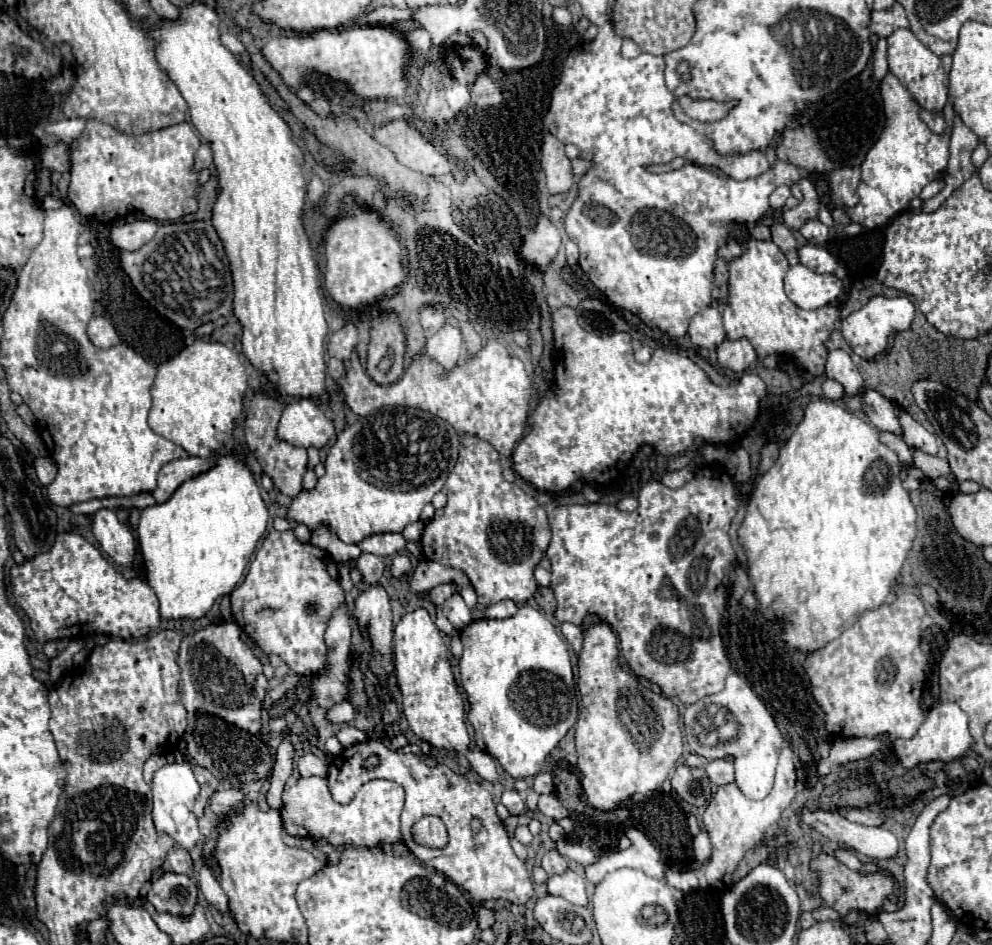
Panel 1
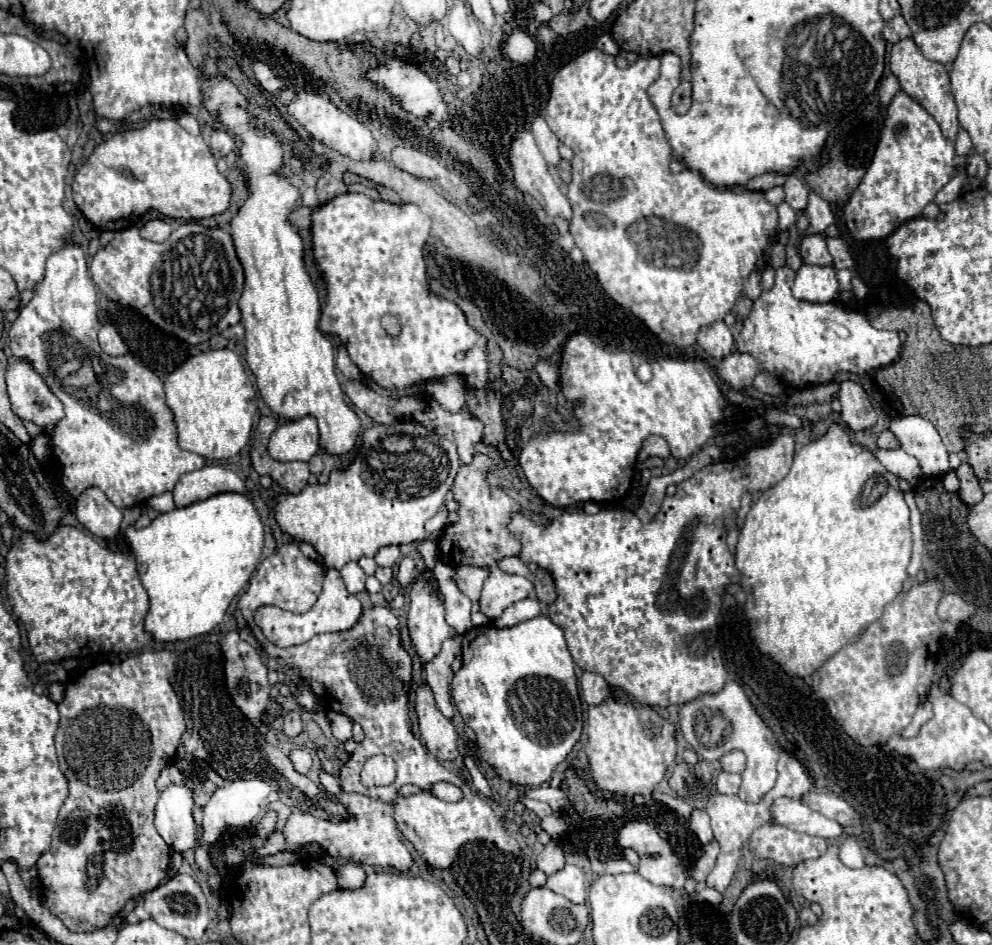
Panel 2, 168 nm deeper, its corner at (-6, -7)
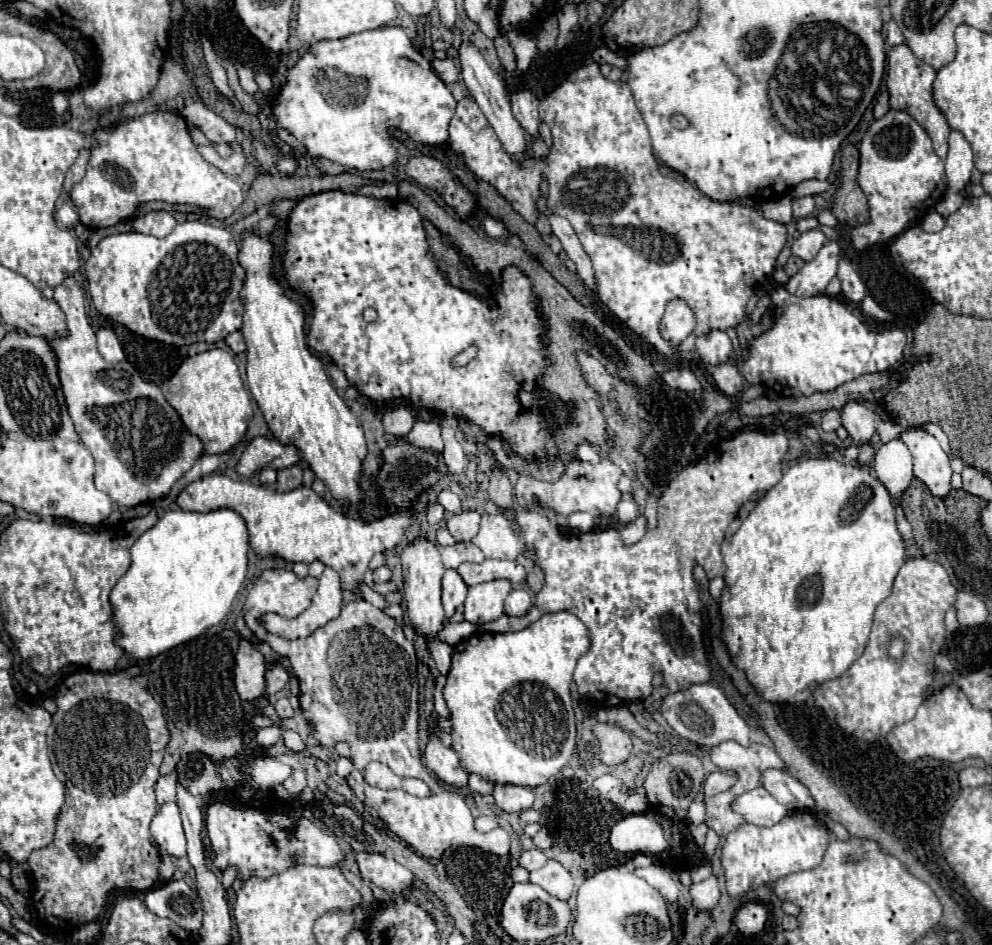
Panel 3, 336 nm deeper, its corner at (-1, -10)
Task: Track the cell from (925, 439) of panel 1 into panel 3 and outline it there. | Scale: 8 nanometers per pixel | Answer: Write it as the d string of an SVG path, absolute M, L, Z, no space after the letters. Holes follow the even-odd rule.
M907 428L899 438L913 454L913 474L933 492L933 496L947 496L951 492L951 466L937 438L925 428Z

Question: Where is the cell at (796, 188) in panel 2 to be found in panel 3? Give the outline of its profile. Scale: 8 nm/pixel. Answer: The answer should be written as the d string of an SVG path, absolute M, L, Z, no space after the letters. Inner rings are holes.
M813 196L795 198L795 200L793 200L793 216L795 216L795 220L799 220L799 218L805 218L805 216L813 214L813 208L815 208Z

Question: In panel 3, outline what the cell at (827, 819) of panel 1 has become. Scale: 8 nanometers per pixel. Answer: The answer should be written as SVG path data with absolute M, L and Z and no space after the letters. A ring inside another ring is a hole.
M757 788L739 796L733 802L733 808L755 826L773 826L791 814L791 810L777 802L765 788Z

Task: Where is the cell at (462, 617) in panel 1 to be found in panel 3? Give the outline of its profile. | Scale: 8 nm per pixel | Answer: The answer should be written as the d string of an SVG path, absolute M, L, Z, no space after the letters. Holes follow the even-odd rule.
M445 570L443 574L443 608L445 608L445 618L449 620L455 610L465 602L467 596L467 586L463 584L461 576L457 574L457 570Z

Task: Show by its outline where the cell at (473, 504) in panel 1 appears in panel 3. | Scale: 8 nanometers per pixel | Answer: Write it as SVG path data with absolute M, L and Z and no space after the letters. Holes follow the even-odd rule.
M493 580L477 584L469 590L465 600L465 620L467 622L491 622L503 616L503 602L513 590L509 580Z

